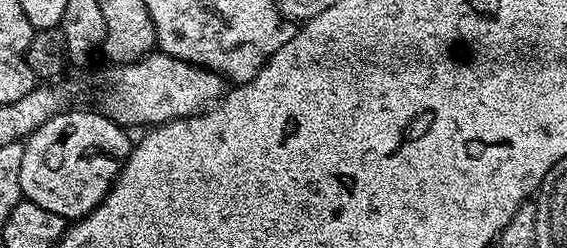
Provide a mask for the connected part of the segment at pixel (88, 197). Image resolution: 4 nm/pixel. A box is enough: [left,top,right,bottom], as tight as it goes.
[19,109,131,220]

